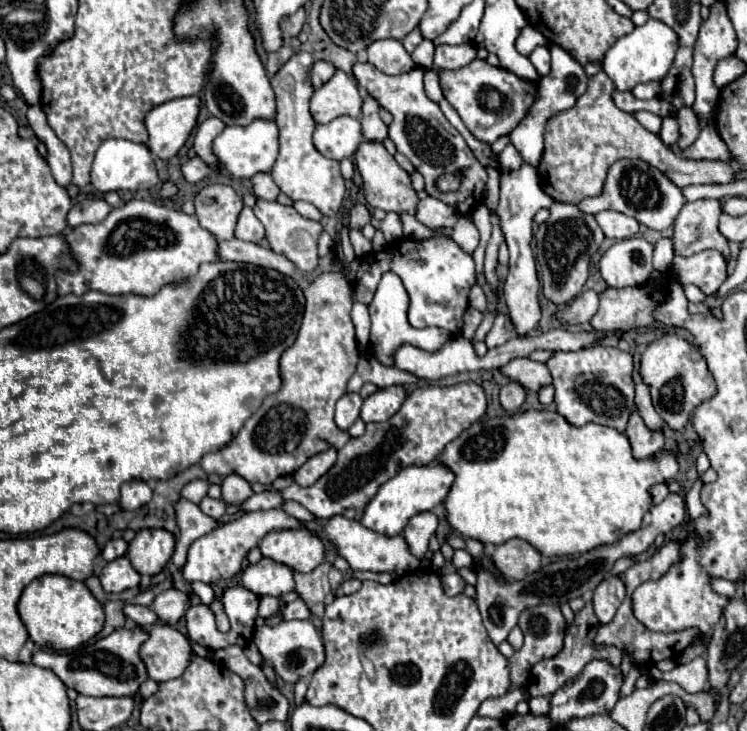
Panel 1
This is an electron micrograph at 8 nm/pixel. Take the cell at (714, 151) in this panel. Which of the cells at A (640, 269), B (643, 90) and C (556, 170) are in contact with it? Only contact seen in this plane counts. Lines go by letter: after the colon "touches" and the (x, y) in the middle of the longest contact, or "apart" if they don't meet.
A: apart
B: apart
C: touches (705, 159)

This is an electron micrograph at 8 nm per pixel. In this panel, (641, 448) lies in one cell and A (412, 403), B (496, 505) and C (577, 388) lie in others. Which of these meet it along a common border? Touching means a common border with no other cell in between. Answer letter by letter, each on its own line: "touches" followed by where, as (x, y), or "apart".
A: apart
B: touches (632, 449)
C: touches (628, 419)

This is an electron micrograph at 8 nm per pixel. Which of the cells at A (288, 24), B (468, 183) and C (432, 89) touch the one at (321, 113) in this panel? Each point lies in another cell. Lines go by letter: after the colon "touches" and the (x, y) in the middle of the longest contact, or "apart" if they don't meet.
A: apart
B: touches (356, 82)
C: apart

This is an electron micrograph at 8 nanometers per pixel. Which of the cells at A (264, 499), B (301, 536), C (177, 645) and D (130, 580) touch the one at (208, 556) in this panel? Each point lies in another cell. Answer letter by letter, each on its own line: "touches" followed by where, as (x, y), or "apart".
A: touches (263, 509)
B: touches (279, 529)
C: apart
D: apart

